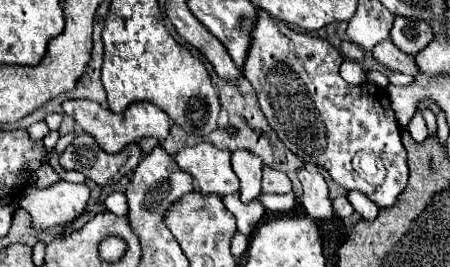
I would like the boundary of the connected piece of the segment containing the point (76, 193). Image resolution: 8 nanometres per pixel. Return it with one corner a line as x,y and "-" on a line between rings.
59,180
49,188
27,186
19,200
19,206
33,216
35,226
45,230
75,220
79,214
83,214
87,202
89,202
87,184
71,184

